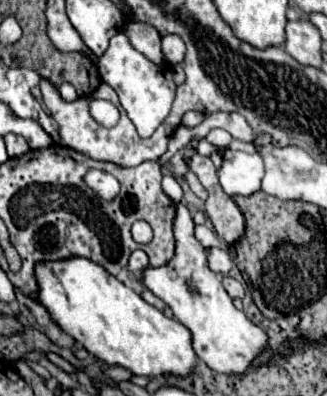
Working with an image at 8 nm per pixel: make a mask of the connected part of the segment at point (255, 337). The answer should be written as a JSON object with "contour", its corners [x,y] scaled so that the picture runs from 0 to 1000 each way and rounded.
{"contour":[[[557,513],[538,518],[532,604],[532,649],[495,674],[434,679],[428,710],[477,750],[489,750],[526,780],[532,806],[544,806],[587,841],[587,876],[606,907],[667,942],[746,942],[765,912],[813,876],[813,841],[709,770],[709,755],[679,725],[673,699],[642,684],[630,629],[599,609],[587,543]]]}

